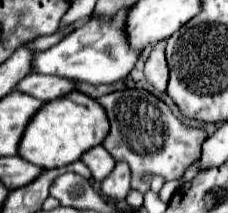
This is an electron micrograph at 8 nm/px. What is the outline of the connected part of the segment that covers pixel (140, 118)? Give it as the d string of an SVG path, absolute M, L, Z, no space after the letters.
M119 90L97 98L97 102L105 108L111 124L103 146L115 160L125 160L131 166L131 188L147 192L149 184L143 180L143 176L149 172L163 172L163 178L167 182L179 180L185 168L199 158L201 144L207 138L207 130L183 124L169 110L169 106L149 90Z

